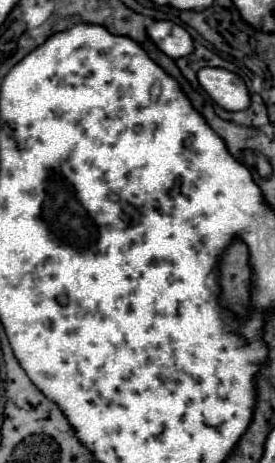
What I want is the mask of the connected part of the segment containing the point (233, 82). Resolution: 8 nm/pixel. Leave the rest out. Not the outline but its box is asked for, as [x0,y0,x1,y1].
[198,68,250,110]

